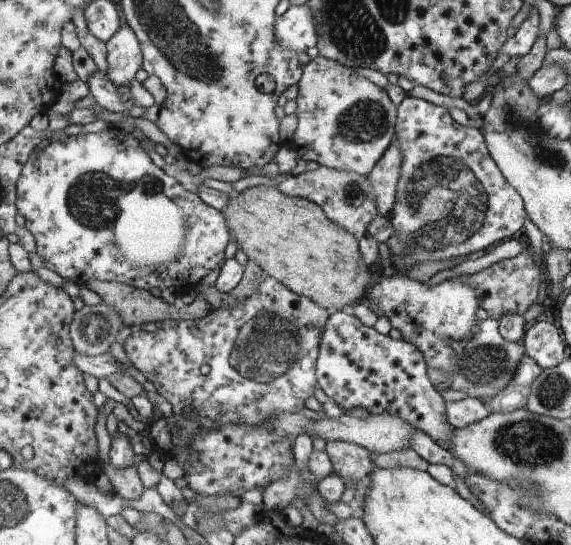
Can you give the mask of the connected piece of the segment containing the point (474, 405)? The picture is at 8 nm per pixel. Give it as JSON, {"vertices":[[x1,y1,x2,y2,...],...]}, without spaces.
{"vertices":[[469,397,461,401,450,402,447,408,448,418,455,429,469,427,475,422,485,420,492,413,479,397]]}

